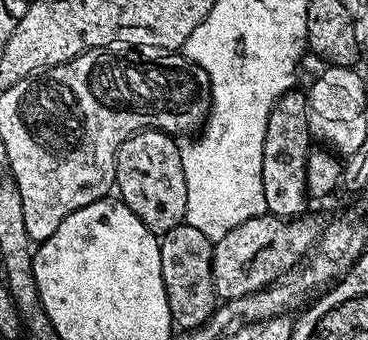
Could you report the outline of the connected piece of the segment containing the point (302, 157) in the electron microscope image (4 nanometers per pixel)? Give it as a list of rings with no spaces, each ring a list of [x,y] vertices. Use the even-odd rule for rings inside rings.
[[[291,89],[278,98],[274,112],[268,117],[264,157],[262,158],[262,180],[266,210],[272,215],[298,217],[303,214],[308,200],[306,188],[306,162],[312,150],[312,136],[307,119],[307,96]]]

